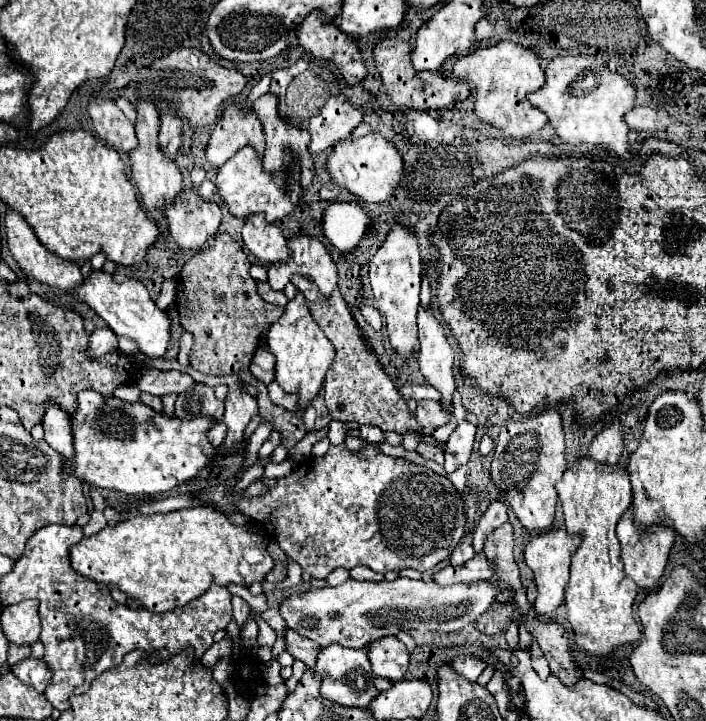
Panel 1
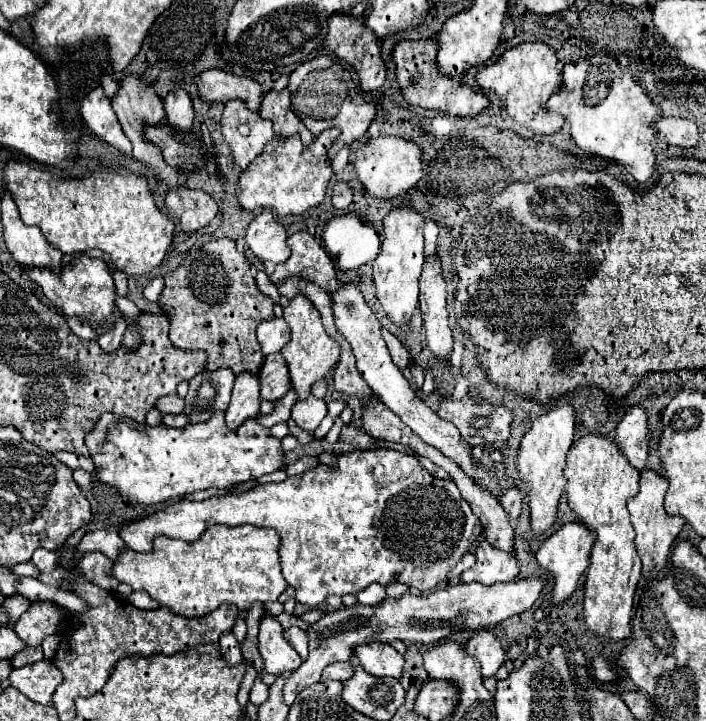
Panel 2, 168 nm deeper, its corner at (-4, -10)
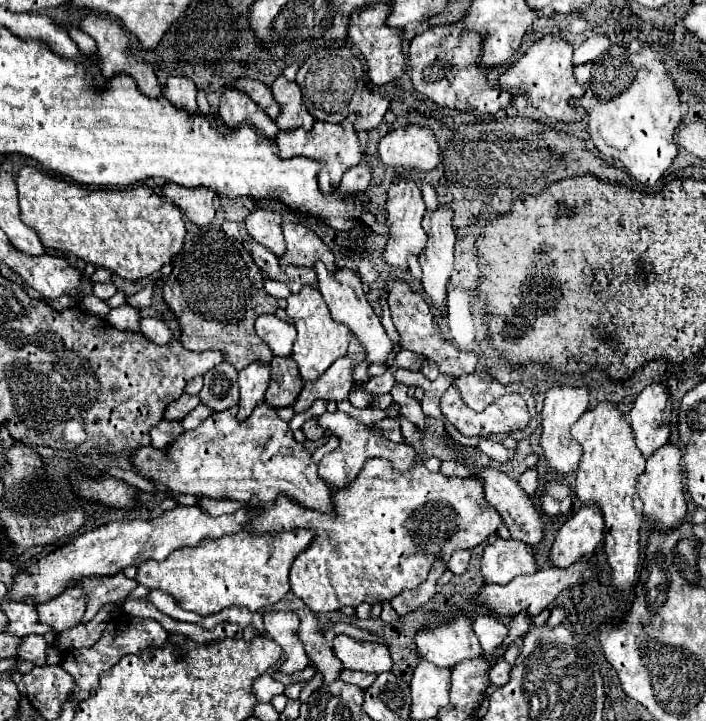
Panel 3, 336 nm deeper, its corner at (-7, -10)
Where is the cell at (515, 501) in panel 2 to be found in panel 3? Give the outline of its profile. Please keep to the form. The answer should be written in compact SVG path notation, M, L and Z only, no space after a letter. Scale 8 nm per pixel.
M535 467L527 469L527 471L519 477L519 485L521 485L521 487L527 491L527 495L531 495L531 497L533 497L533 493L535 493L535 489L537 489L537 483L539 483L539 473L537 473Z

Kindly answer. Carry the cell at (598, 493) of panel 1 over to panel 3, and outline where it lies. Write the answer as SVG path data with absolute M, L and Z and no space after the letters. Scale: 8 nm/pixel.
M609 401L599 403L595 409L589 409L581 415L581 419L571 427L573 439L583 447L583 455L577 467L577 497L583 503L597 503L601 507L603 519L605 519L605 553L607 553L607 563L613 569L613 585L619 591L629 591L635 583L635 571L639 565L639 527L641 527L641 517L643 517L643 505L641 499L637 497L637 477L645 471L645 459L639 447L635 445L635 437L631 435L627 417L613 407Z

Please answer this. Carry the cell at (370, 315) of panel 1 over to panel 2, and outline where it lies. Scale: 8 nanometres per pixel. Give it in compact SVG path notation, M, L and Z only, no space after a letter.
M382 329L382 337L384 337L386 345L388 345L388 351L390 351L390 355L392 355L392 361L394 361L400 369L406 367L408 361L410 361L410 355L408 355L408 351L402 347L402 343L400 343L388 329Z

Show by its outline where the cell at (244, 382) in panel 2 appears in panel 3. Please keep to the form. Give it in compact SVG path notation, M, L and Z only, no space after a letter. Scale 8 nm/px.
M251 363L239 371L239 389L241 389L241 401L237 413L239 421L245 421L251 415L251 411L263 401L271 379L269 369L271 367L267 363Z

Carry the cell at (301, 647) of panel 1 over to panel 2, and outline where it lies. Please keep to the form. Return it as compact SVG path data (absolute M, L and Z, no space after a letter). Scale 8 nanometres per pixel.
M346 661L346 663L332 663L328 667L324 667L324 675L322 679L336 679L336 681L346 681L352 677L352 661Z

